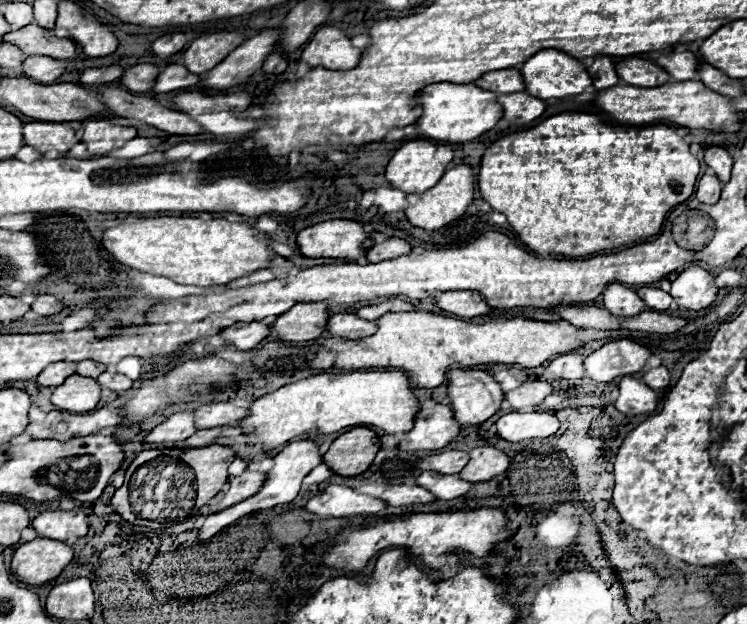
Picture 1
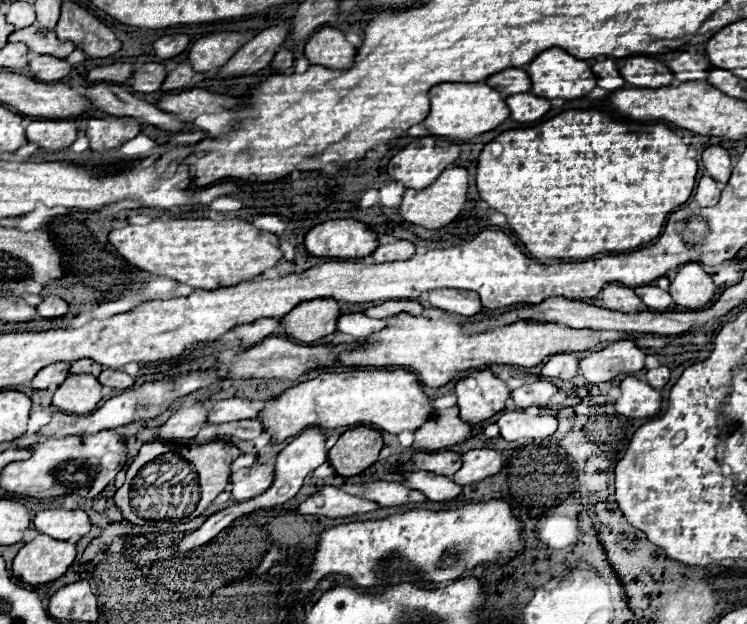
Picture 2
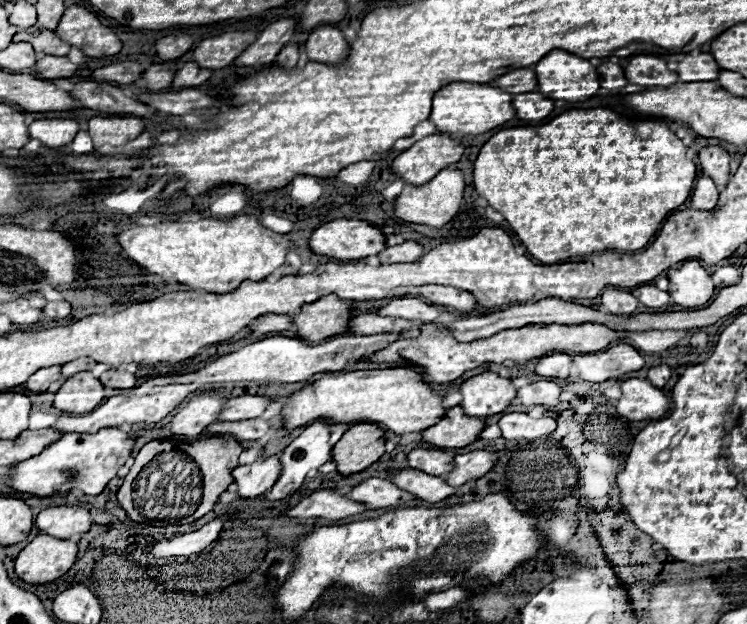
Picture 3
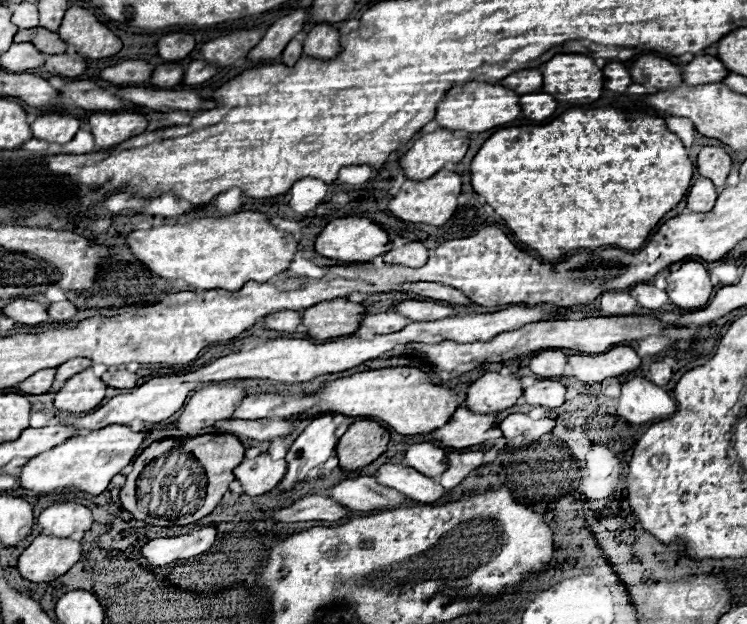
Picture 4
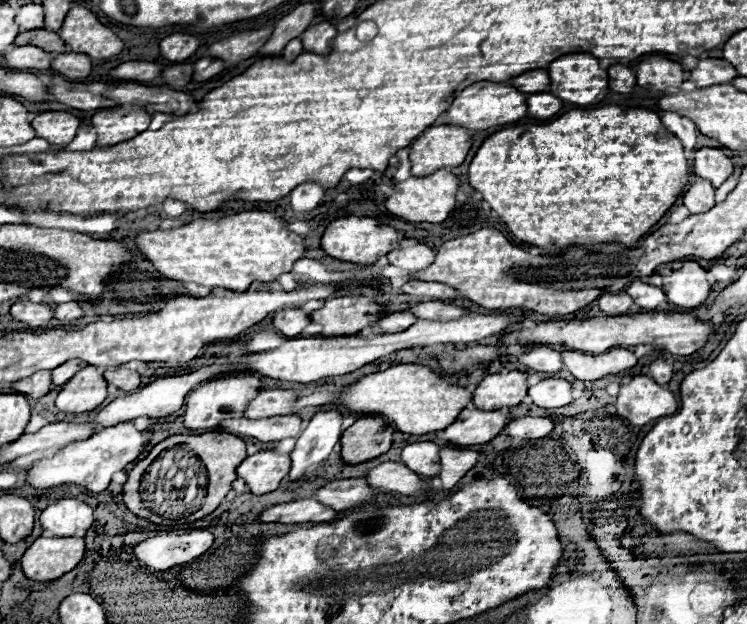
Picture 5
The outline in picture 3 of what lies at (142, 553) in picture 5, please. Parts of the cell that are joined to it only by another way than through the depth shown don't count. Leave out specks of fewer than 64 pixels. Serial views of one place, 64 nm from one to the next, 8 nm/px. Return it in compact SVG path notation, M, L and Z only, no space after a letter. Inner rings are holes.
M224 514L224 516L218 516L214 518L212 522L204 524L200 530L196 532L190 532L190 534L182 534L178 538L172 538L172 540L160 540L156 542L150 552L156 556L156 558L170 558L170 556L190 556L190 554L200 554L206 546L210 546L226 520L230 520L232 514Z

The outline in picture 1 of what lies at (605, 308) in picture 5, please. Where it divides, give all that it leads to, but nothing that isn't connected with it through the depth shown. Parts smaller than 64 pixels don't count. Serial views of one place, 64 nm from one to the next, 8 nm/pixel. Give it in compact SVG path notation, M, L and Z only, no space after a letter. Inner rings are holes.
M614 284L608 286L602 294L602 302L604 308L614 314L614 316L622 316L622 318L634 318L638 316L642 310L646 310L646 304L642 302L642 298L638 298L638 294L630 288L624 288L622 284Z

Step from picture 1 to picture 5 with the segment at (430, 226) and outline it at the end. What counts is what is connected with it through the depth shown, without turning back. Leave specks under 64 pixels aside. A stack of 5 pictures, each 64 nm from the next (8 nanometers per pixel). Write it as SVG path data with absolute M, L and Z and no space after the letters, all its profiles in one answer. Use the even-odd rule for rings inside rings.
M436 170L434 174L426 176L426 178L414 178L410 176L408 180L400 182L394 186L394 192L388 196L386 200L386 208L406 220L406 222L430 222L430 224L440 224L448 218L448 214L454 210L454 196L458 190L458 176L454 176L448 170Z

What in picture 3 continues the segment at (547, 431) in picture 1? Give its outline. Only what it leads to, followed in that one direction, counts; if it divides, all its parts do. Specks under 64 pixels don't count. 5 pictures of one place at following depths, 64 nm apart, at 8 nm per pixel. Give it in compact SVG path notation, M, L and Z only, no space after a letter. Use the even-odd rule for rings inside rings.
M510 412L498 420L502 438L506 440L538 440L556 430L554 418L530 418L524 412Z

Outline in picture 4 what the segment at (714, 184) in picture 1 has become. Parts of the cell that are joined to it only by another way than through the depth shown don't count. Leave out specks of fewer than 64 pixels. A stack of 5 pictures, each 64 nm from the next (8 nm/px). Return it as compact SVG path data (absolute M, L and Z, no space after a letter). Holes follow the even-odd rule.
M700 178L690 188L686 196L686 204L688 204L688 210L692 212L710 212L714 208L716 198L718 198L716 186L708 178Z

